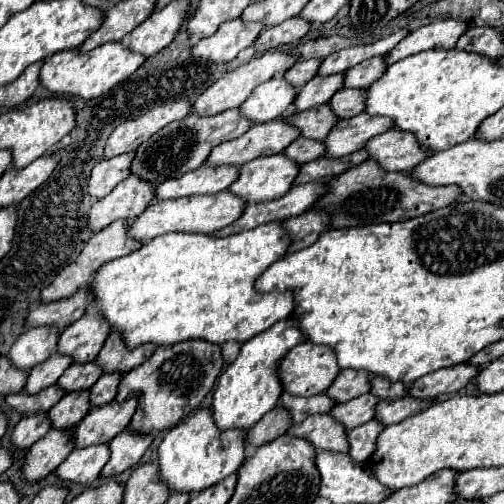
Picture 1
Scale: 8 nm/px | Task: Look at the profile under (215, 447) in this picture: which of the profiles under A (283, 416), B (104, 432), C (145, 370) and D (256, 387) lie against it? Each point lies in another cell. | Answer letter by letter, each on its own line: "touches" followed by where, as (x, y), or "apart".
A: touches (245, 442)
B: apart
C: touches (183, 419)
D: touches (219, 429)

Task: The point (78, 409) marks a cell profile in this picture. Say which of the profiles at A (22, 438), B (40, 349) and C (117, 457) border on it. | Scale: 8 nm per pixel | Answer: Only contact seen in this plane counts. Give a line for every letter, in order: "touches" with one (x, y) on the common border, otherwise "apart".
A: touches (49, 420)
B: apart
C: apart

